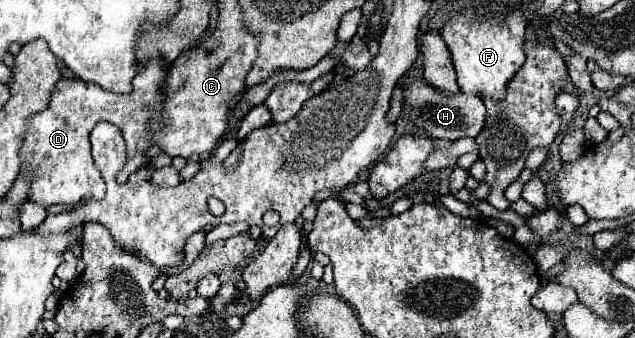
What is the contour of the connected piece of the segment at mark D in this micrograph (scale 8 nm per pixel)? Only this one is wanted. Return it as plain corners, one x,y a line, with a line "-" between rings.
153,59
147,65
139,65
139,75
133,79
133,91
127,95
117,95
113,91
97,89
97,85
85,83
81,79
61,79
51,95
49,107
45,111
29,117
29,121
27,121
25,145
21,149
21,157
23,157
23,171
31,175
29,199
37,205
49,207
49,205
79,205
85,199
101,199
105,195
105,181
91,157
91,143
89,143
89,135
91,135
93,127
101,121
113,123
127,135
127,161
125,161
125,167
117,175
117,183
125,183
133,171
147,165
149,159
143,155
143,151
147,149
147,141
145,141
147,133
145,131
149,131
149,115
147,115
145,107
161,101
161,87
163,87
165,75
167,75
165,65
159,59

